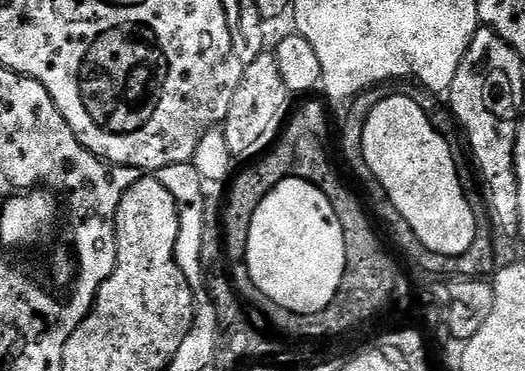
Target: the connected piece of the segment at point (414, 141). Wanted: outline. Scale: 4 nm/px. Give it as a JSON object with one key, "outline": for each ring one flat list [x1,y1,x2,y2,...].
{"outline":[[397,94,379,102,365,124,364,150,365,160,385,188,391,207,412,227,421,245,446,256,460,256,470,250,476,234,476,220,471,210,473,201,464,193,464,184,460,181,447,138,432,125,431,118,420,109,418,101]]}

